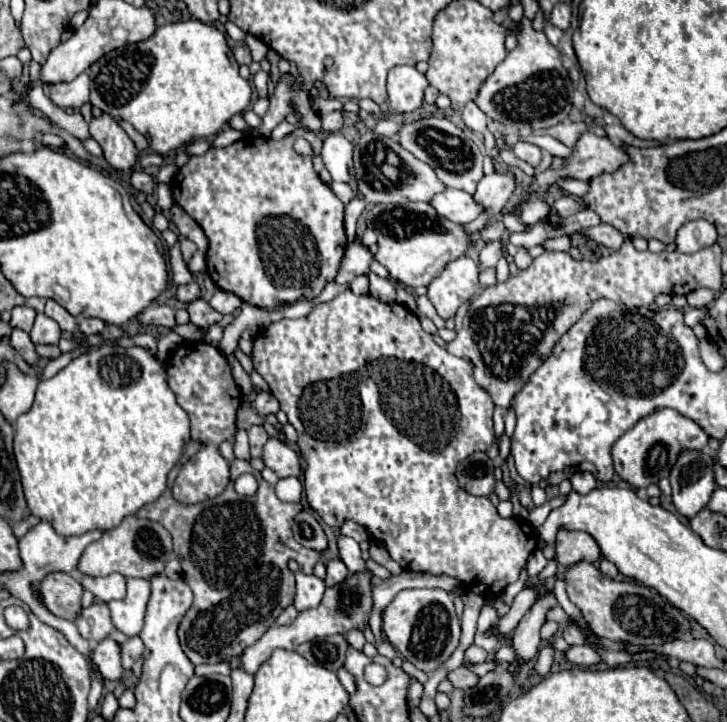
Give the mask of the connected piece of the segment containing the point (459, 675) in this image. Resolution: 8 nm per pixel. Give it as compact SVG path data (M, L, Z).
M460 666L458 670L454 670L454 672L448 676L448 680L454 684L454 688L460 688L460 690L470 690L470 688L474 688L474 686L478 684L480 676L478 676L478 674L474 674L474 672L470 672L468 668Z

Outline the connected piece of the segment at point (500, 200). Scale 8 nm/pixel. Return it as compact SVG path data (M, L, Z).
M494 172L492 176L484 176L482 182L478 184L474 198L482 206L486 206L486 212L480 214L474 222L470 222L470 226L464 226L464 230L468 234L480 232L492 218L500 214L500 210L506 206L508 198L512 196L514 188L516 188L516 178L512 172Z

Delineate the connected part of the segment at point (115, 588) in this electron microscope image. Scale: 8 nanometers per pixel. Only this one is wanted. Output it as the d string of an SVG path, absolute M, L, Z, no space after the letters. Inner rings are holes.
M108 574L102 578L82 576L80 584L84 586L84 590L90 590L98 602L122 600L126 596L126 578L122 574Z

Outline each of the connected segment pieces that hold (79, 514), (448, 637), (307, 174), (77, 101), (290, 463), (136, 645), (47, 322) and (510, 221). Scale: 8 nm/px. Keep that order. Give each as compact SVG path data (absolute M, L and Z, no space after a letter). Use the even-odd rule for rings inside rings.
M106 342L106 344L98 346L98 348L90 348L84 354L76 356L56 376L52 376L48 380L40 380L32 408L26 414L18 416L16 436L14 436L14 456L16 456L16 464L18 464L18 470L20 470L20 476L22 476L24 496L26 496L30 512L34 516L38 516L40 520L50 522L54 526L54 530L58 530L58 534L74 536L74 534L86 534L86 532L96 530L96 528L110 530L110 528L118 526L126 516L136 514L144 504L154 502L166 490L168 472L182 458L184 448L186 448L188 442L190 442L190 418L178 406L178 402L174 398L174 392L168 388L164 364L160 364L154 356L150 356L140 346L120 348L120 346L112 344L112 342Z
M440 588L400 590L382 614L382 632L398 654L422 672L430 674L444 664L460 642L460 618L454 610L452 596Z
M298 128L292 134L288 134L282 140L278 140L278 142L272 140L272 138L266 138L266 136L244 136L244 138L240 138L238 142L234 142L234 144L226 146L226 148L210 148L202 156L190 156L190 160L176 172L176 176L172 180L174 202L186 214L190 214L200 224L200 228L206 232L206 236L208 236L210 246L208 246L208 252L206 252L206 264L208 264L210 278L216 282L216 286L220 286L226 292L236 294L246 304L252 304L252 306L258 306L258 308L266 308L266 310L276 310L276 308L282 308L284 304L296 304L298 300L306 300L306 298L318 296L324 290L324 286L336 278L338 266L340 266L340 260L342 260L344 248L346 248L344 204L334 196L334 192L330 190L330 186L326 186L320 180L320 176L314 172L314 168L312 168L312 156L300 156L300 154L294 152L292 144L294 144L294 140L298 136L306 138L312 144L314 152L320 152L322 138L318 134L306 130L306 128Z
M82 72L72 82L60 82L50 86L46 94L60 108L76 108L76 106L80 108L82 104L88 102L90 96L90 78L86 72Z
M270 438L268 444L264 446L264 464L278 474L278 478L288 478L288 476L300 476L300 458L298 454L288 448L284 442Z
M134 636L126 644L122 644L122 666L124 666L124 670L132 670L134 662L138 658L142 658L142 652L144 652L144 644L138 636Z
M44 312L36 314L36 322L30 332L30 338L34 344L58 344L60 334L62 330L52 318L48 318Z
M504 214L503 223L509 232L519 232L525 233L527 225L518 221L518 219L513 214Z

